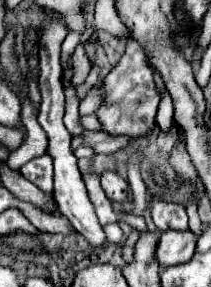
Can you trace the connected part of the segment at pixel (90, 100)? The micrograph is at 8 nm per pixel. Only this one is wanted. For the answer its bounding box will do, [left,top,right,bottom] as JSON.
[80,91,100,115]

